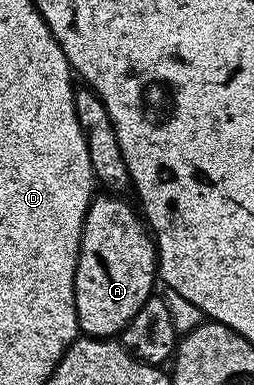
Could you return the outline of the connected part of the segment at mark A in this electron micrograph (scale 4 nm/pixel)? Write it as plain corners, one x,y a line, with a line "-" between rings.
101,194
89,203
73,283
77,326
86,336
116,337
155,292
157,246
138,209
130,204
117,194

